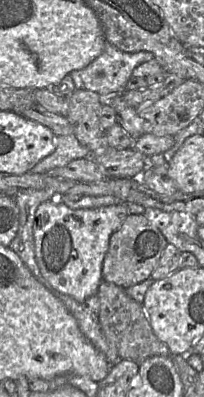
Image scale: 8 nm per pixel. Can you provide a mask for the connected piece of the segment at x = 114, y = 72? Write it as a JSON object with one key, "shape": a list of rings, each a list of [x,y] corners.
{"shape":[[[106,41],[100,56],[87,67],[69,75],[76,89],[93,91],[102,97],[111,96],[124,91],[133,70],[153,58],[150,52],[128,53]]]}

